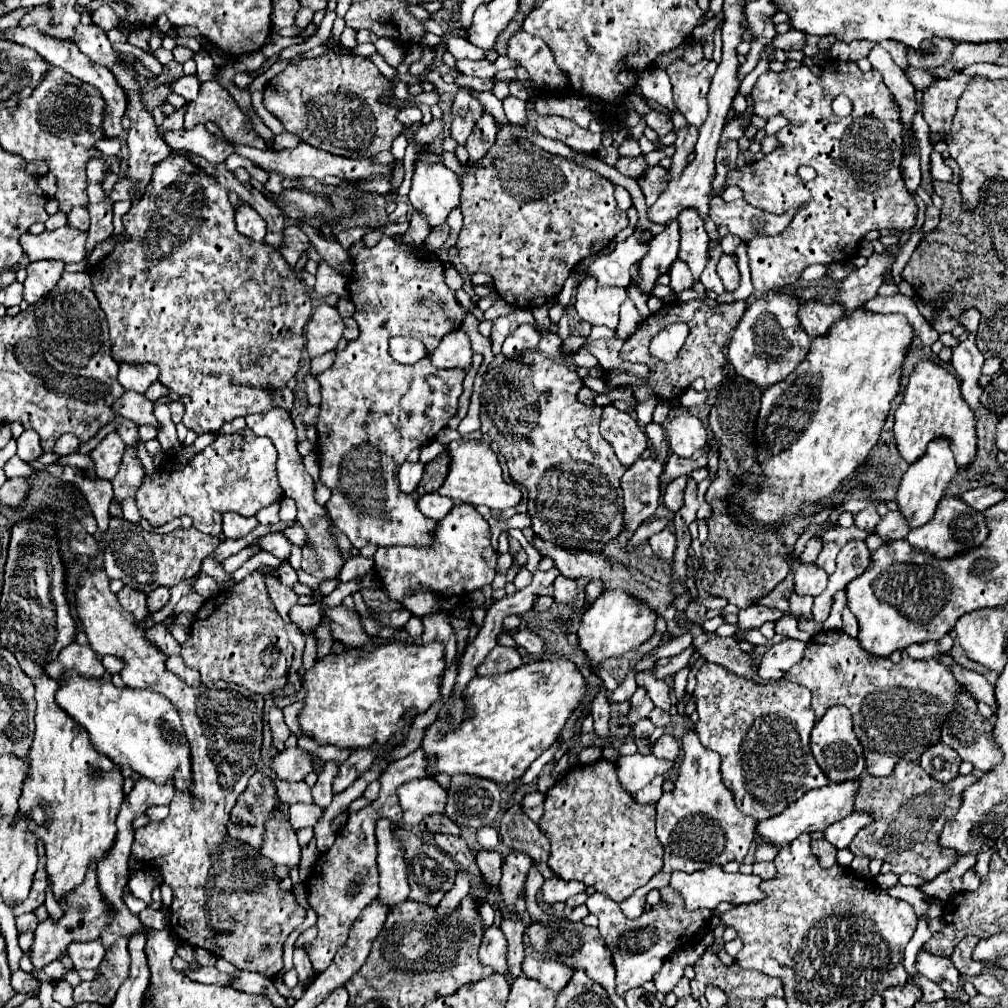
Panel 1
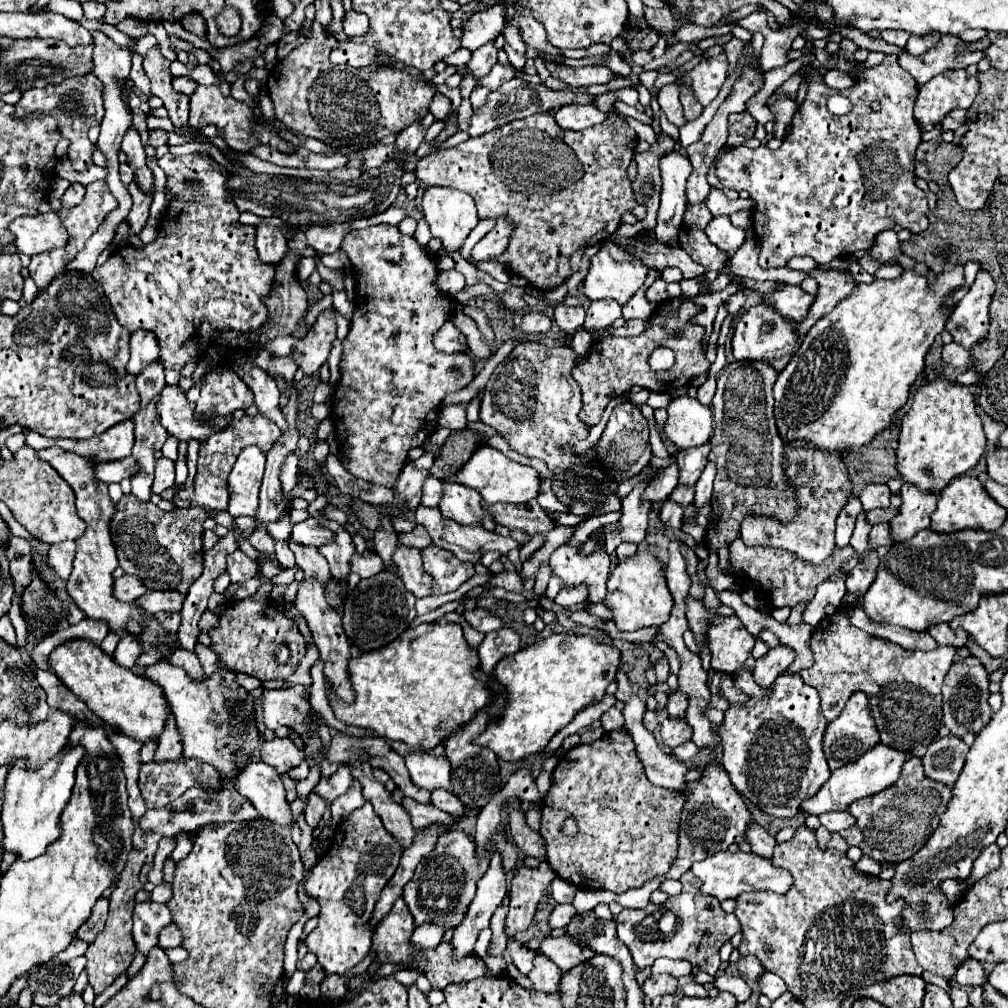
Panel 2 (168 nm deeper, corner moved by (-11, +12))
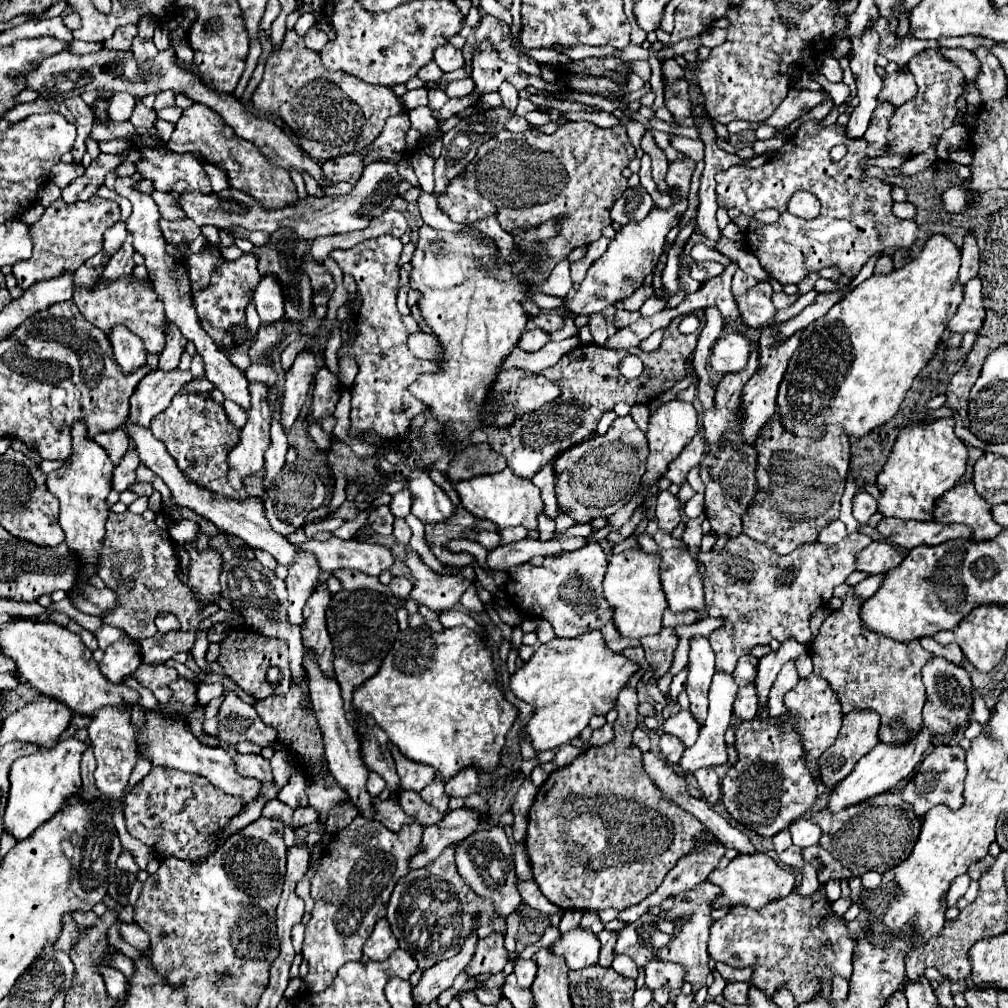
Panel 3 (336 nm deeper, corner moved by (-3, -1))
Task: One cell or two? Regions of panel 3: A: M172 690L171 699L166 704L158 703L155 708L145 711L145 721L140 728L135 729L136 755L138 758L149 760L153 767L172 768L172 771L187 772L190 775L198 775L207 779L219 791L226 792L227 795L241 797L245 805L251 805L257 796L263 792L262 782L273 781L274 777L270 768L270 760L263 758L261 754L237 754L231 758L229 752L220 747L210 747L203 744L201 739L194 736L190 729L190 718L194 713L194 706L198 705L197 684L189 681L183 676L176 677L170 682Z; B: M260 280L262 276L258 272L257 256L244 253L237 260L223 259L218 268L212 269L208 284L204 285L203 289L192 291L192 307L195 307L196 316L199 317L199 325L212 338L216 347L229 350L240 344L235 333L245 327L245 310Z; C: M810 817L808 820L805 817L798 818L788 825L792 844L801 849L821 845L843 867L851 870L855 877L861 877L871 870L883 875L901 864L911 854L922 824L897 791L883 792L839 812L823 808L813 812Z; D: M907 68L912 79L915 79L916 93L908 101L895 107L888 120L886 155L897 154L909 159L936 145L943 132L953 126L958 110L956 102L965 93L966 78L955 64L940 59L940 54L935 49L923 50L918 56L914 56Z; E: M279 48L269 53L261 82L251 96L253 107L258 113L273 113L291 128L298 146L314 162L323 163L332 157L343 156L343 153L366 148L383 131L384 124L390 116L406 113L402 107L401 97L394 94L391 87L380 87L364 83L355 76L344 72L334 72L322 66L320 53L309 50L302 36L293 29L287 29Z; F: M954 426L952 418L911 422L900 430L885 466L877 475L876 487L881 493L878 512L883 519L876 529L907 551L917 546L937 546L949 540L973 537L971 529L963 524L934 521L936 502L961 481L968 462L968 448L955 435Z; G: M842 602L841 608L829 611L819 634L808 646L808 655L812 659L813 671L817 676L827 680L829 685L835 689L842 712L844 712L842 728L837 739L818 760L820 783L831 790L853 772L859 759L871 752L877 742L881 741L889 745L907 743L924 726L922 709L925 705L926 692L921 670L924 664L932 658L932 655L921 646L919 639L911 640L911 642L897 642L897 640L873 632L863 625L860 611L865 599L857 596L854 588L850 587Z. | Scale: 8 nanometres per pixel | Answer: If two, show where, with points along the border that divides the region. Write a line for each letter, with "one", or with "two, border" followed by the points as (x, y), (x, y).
A: two, border (232, 758), (234, 769), (239, 774), (257, 779), (261, 783)
B: one
C: two, border (808, 820), (814, 823), (821, 831), (818, 839), (819, 844)
D: one
E: one
F: two, border (883, 519), (898, 518), (933, 521)
G: two, border (844, 715), (853, 710), (873, 711), (880, 719), (878, 727), (878, 738), (880, 740)

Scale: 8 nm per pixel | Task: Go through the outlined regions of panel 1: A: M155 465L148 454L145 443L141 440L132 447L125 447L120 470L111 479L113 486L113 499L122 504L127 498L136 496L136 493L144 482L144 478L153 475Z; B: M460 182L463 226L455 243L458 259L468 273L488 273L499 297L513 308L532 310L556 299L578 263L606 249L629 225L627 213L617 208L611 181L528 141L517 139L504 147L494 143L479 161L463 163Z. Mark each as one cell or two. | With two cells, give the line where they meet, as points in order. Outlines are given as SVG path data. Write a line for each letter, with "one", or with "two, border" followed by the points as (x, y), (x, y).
A: two, border (138, 442), (137, 456), (147, 475)
B: one

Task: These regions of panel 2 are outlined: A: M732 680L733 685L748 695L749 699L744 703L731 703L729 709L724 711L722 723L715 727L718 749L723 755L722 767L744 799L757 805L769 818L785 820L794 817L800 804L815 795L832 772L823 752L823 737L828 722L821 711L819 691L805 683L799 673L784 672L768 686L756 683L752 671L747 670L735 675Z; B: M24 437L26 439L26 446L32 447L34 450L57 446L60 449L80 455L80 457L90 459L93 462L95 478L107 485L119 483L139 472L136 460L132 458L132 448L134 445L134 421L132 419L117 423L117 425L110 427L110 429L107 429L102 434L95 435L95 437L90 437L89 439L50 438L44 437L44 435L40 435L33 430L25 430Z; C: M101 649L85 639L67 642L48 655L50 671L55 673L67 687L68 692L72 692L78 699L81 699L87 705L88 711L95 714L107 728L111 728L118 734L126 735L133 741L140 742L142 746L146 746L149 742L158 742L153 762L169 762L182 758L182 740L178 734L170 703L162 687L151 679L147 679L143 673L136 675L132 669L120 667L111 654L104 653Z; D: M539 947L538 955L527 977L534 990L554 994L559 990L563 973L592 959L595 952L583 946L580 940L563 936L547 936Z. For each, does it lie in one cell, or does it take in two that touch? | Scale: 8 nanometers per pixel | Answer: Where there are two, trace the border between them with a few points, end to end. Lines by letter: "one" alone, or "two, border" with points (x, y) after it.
A: one
B: two, border (131, 456), (112, 461), (93, 464)
C: two, border (171, 713), (166, 720), (165, 729), (158, 741)
D: two, border (538, 954), (542, 954), (564, 971)

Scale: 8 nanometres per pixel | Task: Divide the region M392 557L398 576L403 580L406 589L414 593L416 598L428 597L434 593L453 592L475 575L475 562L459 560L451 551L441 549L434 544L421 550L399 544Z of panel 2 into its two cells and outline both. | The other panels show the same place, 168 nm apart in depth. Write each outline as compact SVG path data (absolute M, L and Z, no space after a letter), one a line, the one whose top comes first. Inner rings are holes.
M399 544L392 555L398 576L416 598L428 597L435 593L434 578L423 567L420 549L409 548Z
M434 544L423 547L420 555L423 567L434 578L436 594L453 592L475 575L475 562L459 560L451 551Z

